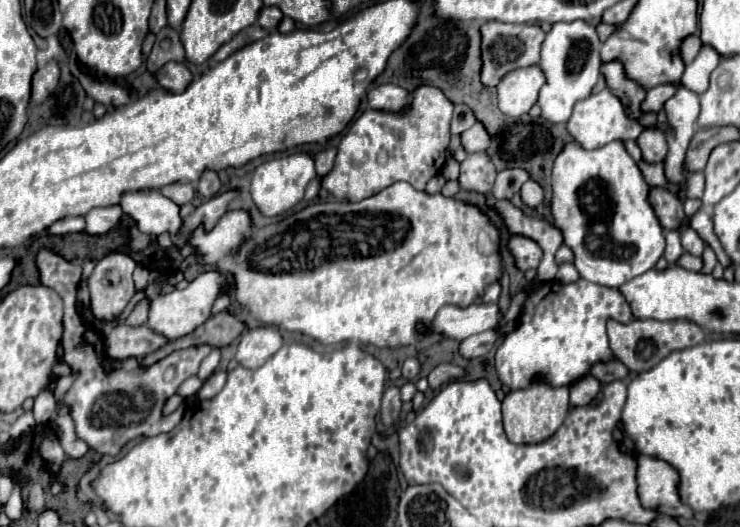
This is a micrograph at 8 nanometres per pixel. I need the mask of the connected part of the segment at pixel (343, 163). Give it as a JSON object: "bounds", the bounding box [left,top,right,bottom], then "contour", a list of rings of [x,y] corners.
{"bounds":[321,84,453,200],"contour":[[[421,84],[411,92],[409,104],[401,112],[383,112],[383,110],[365,110],[347,130],[339,148],[335,166],[329,174],[321,176],[321,186],[329,190],[337,200],[363,200],[377,194],[379,190],[391,186],[397,180],[409,182],[415,190],[425,190],[425,184],[431,176],[441,172],[447,160],[449,146],[449,124],[453,118],[453,102],[445,96],[443,90],[435,86]]]}

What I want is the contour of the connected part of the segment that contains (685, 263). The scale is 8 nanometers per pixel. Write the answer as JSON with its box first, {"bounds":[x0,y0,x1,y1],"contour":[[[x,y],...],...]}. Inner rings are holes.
{"bounds":[677,254,703,272],"contour":[[[683,254],[683,256],[677,260],[677,266],[683,266],[685,270],[699,272],[701,266],[703,266],[703,260],[701,260],[701,258],[695,258],[695,256],[691,256],[691,254]]]}

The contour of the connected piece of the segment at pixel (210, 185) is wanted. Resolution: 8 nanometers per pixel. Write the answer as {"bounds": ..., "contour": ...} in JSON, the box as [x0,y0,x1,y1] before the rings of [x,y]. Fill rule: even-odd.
{"bounds":[195,170,221,198],"contour":[[[205,170],[203,176],[195,182],[195,188],[197,188],[197,192],[199,192],[201,196],[211,198],[211,196],[219,194],[219,190],[221,190],[221,180],[219,180],[217,172],[213,172],[213,170]]]}

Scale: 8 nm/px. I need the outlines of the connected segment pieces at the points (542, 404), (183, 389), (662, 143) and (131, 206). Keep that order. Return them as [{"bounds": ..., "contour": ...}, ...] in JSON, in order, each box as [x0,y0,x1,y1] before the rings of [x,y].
[{"bounds":[503,380,569,444],"contour":[[[533,380],[527,390],[511,390],[503,400],[505,434],[515,444],[535,444],[549,438],[569,412],[569,386],[551,388],[541,380]]]},{"bounds":[179,376,203,398],"contour":[[[191,376],[191,378],[187,378],[187,380],[179,386],[179,394],[185,396],[185,398],[189,398],[189,396],[193,396],[193,394],[199,392],[201,384],[203,384],[203,382],[201,382],[199,376]]]},{"bounds":[637,128,667,164],"contour":[[[647,128],[647,132],[643,132],[643,136],[639,136],[637,144],[643,152],[643,160],[649,164],[663,162],[667,156],[667,140],[661,130]]]},{"bounds":[119,190,183,238],"contour":[[[155,190],[155,192],[127,192],[127,196],[123,196],[123,200],[119,204],[121,204],[123,212],[129,214],[137,222],[137,228],[145,234],[159,236],[159,234],[167,232],[167,234],[171,234],[171,238],[175,238],[183,228],[183,218],[179,214],[179,206],[175,202],[171,202],[169,198],[165,198],[159,190]]]}]

